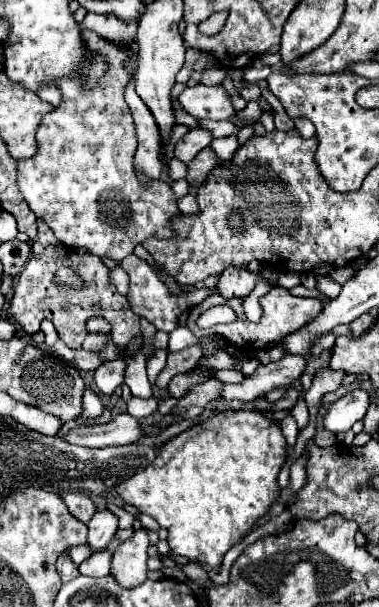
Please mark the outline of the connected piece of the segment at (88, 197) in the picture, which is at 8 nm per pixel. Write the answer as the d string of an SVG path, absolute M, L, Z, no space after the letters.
M84 31L84 41L90 47L96 47L108 59L108 71L92 91L84 93L80 89L78 79L64 77L58 81L58 89L62 91L62 103L50 111L36 131L38 151L30 159L18 161L18 187L30 209L48 223L54 231L56 239L66 247L86 247L92 255L110 257L114 261L122 261L132 255L138 243L144 243L148 237L170 237L168 221L176 217L180 211L176 207L176 197L168 183L156 181L150 189L142 189L134 175L134 151L136 151L136 133L130 109L124 101L124 87L128 79L136 71L136 47L130 49L130 61L126 63L126 49L120 49L104 39L100 39L92 31Z

